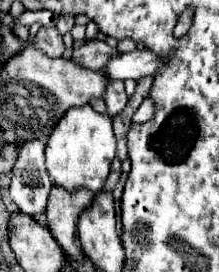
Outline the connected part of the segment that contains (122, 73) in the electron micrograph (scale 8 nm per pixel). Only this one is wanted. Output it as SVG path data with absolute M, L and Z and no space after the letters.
M148 48L126 52L122 56L112 56L112 60L106 64L104 72L108 72L110 80L140 80L144 76L152 76L160 68L162 60L158 54L154 54Z

